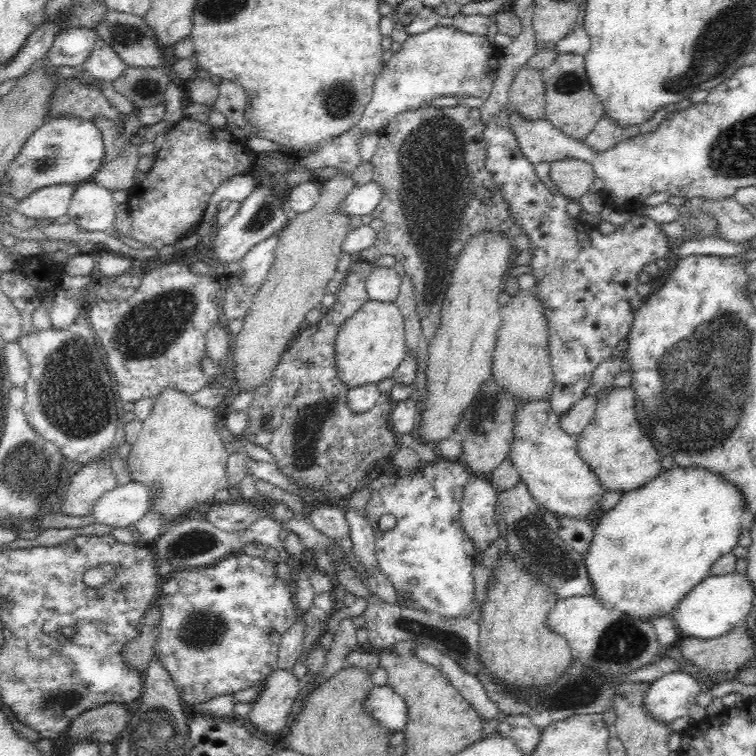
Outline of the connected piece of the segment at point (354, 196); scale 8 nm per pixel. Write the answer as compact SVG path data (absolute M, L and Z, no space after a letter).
M371 180L367 184L357 185L339 204L339 208L352 215L364 216L370 214L380 204L383 196L384 187Z

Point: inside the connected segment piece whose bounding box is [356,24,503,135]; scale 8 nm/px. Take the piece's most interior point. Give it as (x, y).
(445, 61)

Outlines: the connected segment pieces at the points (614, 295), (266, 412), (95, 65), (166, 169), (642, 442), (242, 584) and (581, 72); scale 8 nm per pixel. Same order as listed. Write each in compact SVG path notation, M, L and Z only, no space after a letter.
M506 104L505 108L500 110L500 113L497 113L491 120L488 120L485 123L485 131L484 131L484 140L487 142L487 152L485 158L485 167L488 172L492 174L492 179L496 181L496 185L500 187L500 193L504 194L504 198L507 200L509 204L509 216L514 218L514 222L516 224L520 224L523 228L523 232L529 236L530 246L532 251L531 265L532 270L531 273L536 276L537 284L536 284L536 294L539 296L541 302L543 302L545 308L545 316L548 319L548 333L549 333L549 351L551 356L551 363L553 368L553 388L551 392L551 407L552 410L559 416L564 416L570 408L572 408L573 404L576 404L582 396L585 395L585 392L590 384L592 373L594 369L600 364L604 362L604 360L610 359L612 356L612 352L614 352L614 348L616 348L616 344L620 342L623 338L627 338L629 336L630 330L632 330L632 324L634 324L634 319L636 316L636 312L640 310L642 306L642 297L638 295L636 292L636 286L638 286L638 272L642 270L642 266L644 264L648 264L648 262L655 262L658 258L667 258L668 255L671 254L671 251L674 249L673 243L671 243L671 238L667 236L667 234L658 227L658 223L655 223L650 217L646 216L635 216L631 221L628 221L623 227L617 227L614 232L608 235L601 234L598 228L592 226L590 223L583 222L582 220L576 218L570 218L568 213L566 213L566 206L569 203L569 199L564 195L552 194L550 190L548 190L548 186L542 182L542 180L538 179L536 175L534 165L524 156L524 153L521 151L519 147L519 142L514 133L512 132L512 112L514 112L513 108Z
M368 261L351 262L346 273L340 277L341 285L335 293L335 303L328 308L325 317L296 334L272 372L272 378L254 390L254 396L247 408L249 419L243 435L249 442L261 445L276 459L276 464L287 473L291 480L306 488L323 488L327 496L348 496L356 489L368 483L366 472L368 466L379 458L392 454L401 446L398 435L391 427L391 410L394 403L388 399L388 393L380 394L380 398L369 411L354 412L348 404L350 388L338 376L335 355L335 340L340 328L352 318L352 315L368 302L366 283L374 265Z
M102 37L97 38L94 49L84 64L86 74L104 83L113 83L126 68L122 58L118 57L118 53Z
M184 117L176 122L166 135L150 170L140 176L136 185L128 191L126 202L132 217L130 240L142 240L148 247L157 250L165 244L174 245L186 234L191 234L204 220L204 208L213 191L236 174L250 174L255 168L255 163L256 152L247 147L244 141L233 139L226 129L216 129L206 122Z
M612 387L606 397L597 400L590 424L577 435L577 449L584 462L594 469L604 490L626 493L644 486L662 470L662 456L637 419L634 389Z
M243 552L233 553L229 558L220 560L220 563L209 565L208 567L198 568L174 568L171 577L178 581L180 589L174 596L160 595L160 599L154 601L155 604L161 606L162 618L159 624L159 635L154 643L154 653L156 657L162 661L162 665L166 666L166 670L172 675L174 684L176 684L180 698L183 700L187 708L197 705L211 697L220 696L220 694L230 694L230 692L238 692L242 688L248 686L262 686L270 676L270 672L277 667L278 652L281 636L292 626L292 622L297 620L301 613L296 608L294 601L294 585L283 582L274 569L275 565L261 557L247 556Z
M571 53L559 54L549 68L542 72L546 96L547 120L564 134L584 140L586 135L605 114L600 97L592 89L586 73L585 56Z

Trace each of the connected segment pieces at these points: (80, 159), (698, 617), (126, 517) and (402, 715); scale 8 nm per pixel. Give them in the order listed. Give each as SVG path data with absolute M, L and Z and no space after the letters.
M62 116L50 122L44 122L23 144L20 152L7 166L6 177L10 179L10 196L22 200L34 190L51 185L82 184L103 165L105 146L101 130L90 120Z
M737 571L728 574L712 574L692 588L678 604L672 615L682 636L716 638L726 634L738 624L745 624L754 598L754 586L748 576Z
M128 482L98 497L94 508L89 512L99 524L115 528L127 528L141 520L152 506L153 486L143 482Z
M390 685L375 686L367 696L365 708L388 732L403 732L407 727L408 707L403 696Z

